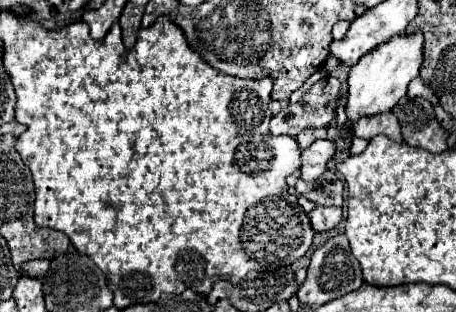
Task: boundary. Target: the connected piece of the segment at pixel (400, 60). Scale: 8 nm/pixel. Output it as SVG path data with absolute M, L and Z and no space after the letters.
M405 33L395 35L389 41L381 43L367 55L363 55L351 69L349 69L349 99L347 99L347 115L349 123L357 121L365 115L377 115L383 111L391 111L393 105L401 97L407 95L407 85L419 75L419 67L423 61L423 33Z

